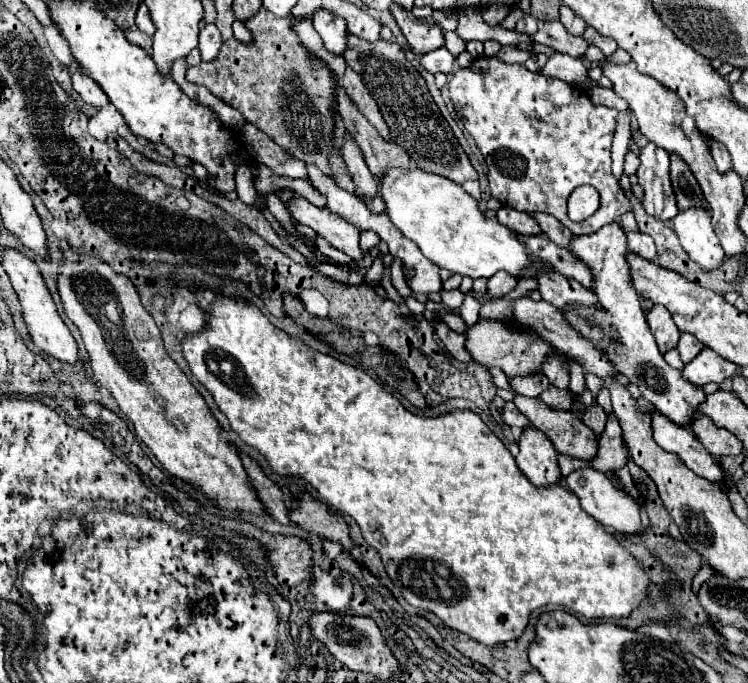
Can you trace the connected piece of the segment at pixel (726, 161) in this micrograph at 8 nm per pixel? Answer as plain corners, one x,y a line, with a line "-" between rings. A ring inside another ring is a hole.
711,140
711,156
713,156
713,162
715,162
715,166
717,166
719,172
727,172
731,168
729,152
717,140

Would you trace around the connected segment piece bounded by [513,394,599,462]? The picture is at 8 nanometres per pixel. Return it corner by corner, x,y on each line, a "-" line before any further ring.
519,394
513,398
513,404
519,408
521,414
525,414
525,416
529,418
529,422
531,422
537,430
541,430
541,432
545,432
545,434
549,436
549,440
553,442
553,446
555,446
557,452
575,456
575,458
585,460
585,462
589,462
589,460
595,458
597,446
599,446
597,436
595,436
595,432
593,432
591,428
587,428
587,426
581,422
581,418
577,418
573,412
553,410
553,408
549,408
547,404
543,404
541,398
527,398
527,396
519,396

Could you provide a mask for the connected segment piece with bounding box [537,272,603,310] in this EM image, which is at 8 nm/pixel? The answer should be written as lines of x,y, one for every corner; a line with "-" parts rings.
557,272
537,274
537,278
539,278
541,298
559,310
567,310
571,304
603,308
595,296
595,292
583,288
577,280
565,278
563,274
557,274

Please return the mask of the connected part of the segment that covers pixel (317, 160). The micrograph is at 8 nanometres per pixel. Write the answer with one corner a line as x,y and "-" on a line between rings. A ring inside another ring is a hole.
261,8
251,20
245,22
245,26
253,32
253,44
245,46
237,42
235,38
223,42
219,56
211,62
201,62
199,66
191,66
187,70
187,80
195,84
205,84
217,98
221,98
225,104
239,110
247,122
255,124
259,130
263,130
273,142
277,142
285,152
291,156
303,160
305,164
315,164
323,172
329,174
327,154
331,152
333,142
333,114
331,114
331,102
335,96
333,86
333,74
327,70
325,64
319,64
319,60
307,56
307,48
301,44
297,34
293,32
293,24
299,18
279,18
265,8

